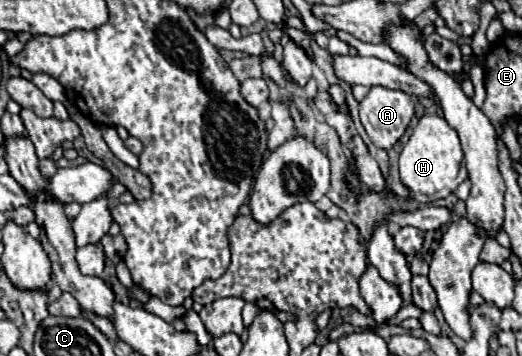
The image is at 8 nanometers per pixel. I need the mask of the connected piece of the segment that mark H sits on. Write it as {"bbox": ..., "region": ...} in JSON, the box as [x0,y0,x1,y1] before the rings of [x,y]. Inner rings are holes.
{"bbox":[400,114,468,204],"region":[[[424,114],[420,118],[416,128],[412,130],[410,140],[400,152],[400,178],[408,186],[410,196],[422,204],[446,198],[468,178],[458,132],[454,132],[454,128],[450,128],[450,124],[442,116]]]}

